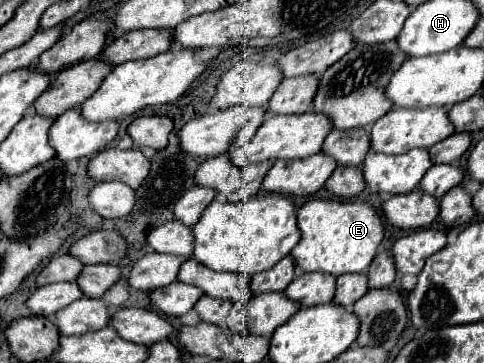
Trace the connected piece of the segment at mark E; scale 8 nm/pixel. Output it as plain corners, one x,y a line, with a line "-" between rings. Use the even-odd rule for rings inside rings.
310,199
298,209
298,227
302,239
292,249
296,267
300,271
322,271
330,275
362,273
368,269
376,255
380,241
384,239
384,223
378,211
366,201
334,201
334,199

